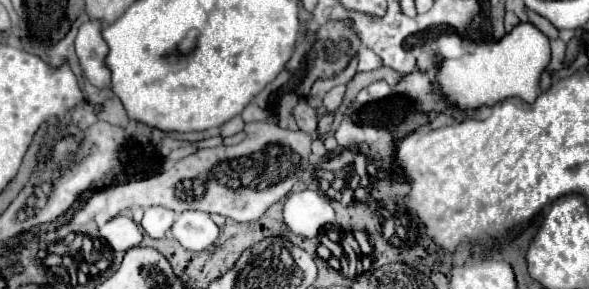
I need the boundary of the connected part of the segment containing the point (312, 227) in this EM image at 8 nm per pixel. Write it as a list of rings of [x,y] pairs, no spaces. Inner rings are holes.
[[[310,189],[288,195],[284,205],[284,223],[292,229],[292,233],[316,237],[330,221],[334,221],[334,209],[326,195]]]

